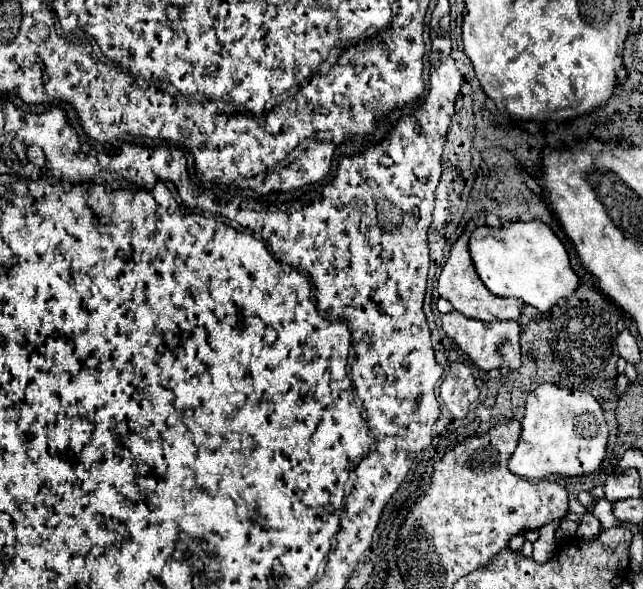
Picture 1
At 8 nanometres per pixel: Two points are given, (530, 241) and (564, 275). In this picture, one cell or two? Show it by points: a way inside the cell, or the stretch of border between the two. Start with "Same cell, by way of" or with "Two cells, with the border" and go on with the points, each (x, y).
Same cell, by way of (554, 252)

